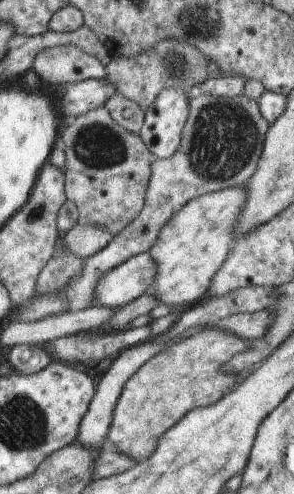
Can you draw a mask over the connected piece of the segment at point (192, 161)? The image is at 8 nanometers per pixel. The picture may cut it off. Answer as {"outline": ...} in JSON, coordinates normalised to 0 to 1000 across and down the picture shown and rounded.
{"outline":[[[714,188],[653,192],[639,209],[633,253],[612,277],[612,298],[585,318],[531,322],[510,334],[510,354],[497,366],[476,431],[442,447],[435,460],[422,460],[401,476],[388,476],[388,484],[347,508],[293,524],[286,557],[265,561],[259,573],[231,581],[224,597],[204,601],[170,597],[136,609],[95,609],[82,621],[54,626],[61,650],[129,654],[197,634],[293,630],[313,613],[313,593],[340,561],[374,545],[415,536],[442,520],[503,512],[510,500],[531,492],[544,464],[592,431],[605,431],[626,415],[639,415],[673,399],[748,391],[762,383],[823,379],[857,358],[884,326],[912,257],[918,257],[912,245],[884,233],[878,204],[837,196],[830,188],[816,188],[810,196],[741,196]]]}

